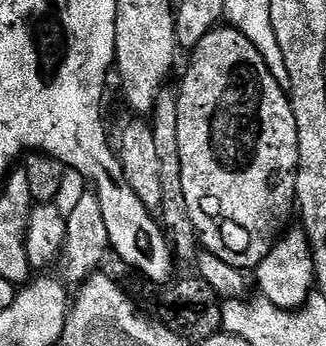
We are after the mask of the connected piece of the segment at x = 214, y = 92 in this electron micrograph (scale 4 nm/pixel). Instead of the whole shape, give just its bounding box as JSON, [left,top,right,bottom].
[177,25,299,269]

